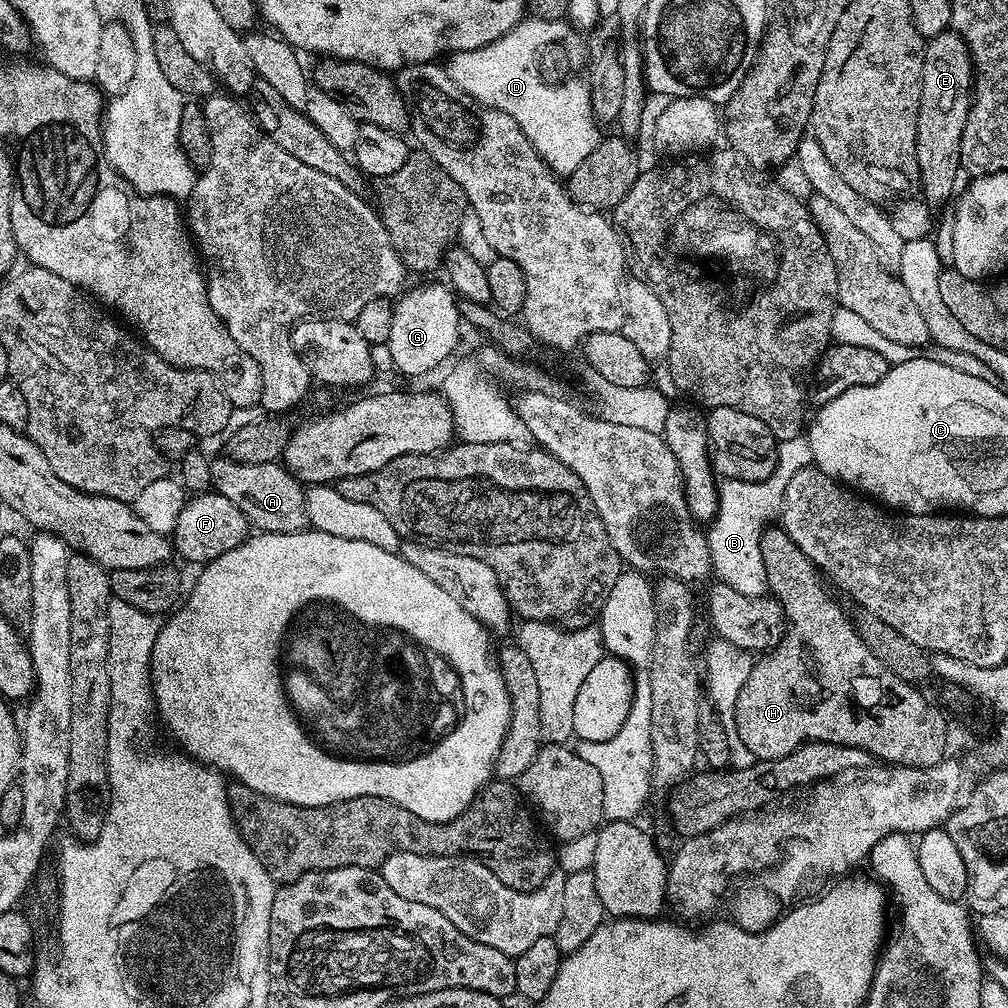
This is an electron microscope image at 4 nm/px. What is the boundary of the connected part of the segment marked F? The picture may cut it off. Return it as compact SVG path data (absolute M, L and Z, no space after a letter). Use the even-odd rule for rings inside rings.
M207 490L185 499L184 509L182 514L178 514L176 523L174 552L195 566L203 566L214 558L222 558L226 550L234 550L234 546L243 544L249 535L250 525L242 510L238 510L238 506L221 492Z

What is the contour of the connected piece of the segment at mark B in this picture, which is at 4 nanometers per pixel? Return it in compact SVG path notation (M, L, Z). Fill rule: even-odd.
M777 471L771 480L746 482L745 480L719 481L719 500L716 516L706 528L708 549L712 559L712 572L719 583L738 590L738 594L762 596L769 591L765 563L762 562L762 538L767 521L781 511L784 503L784 487L789 473Z

